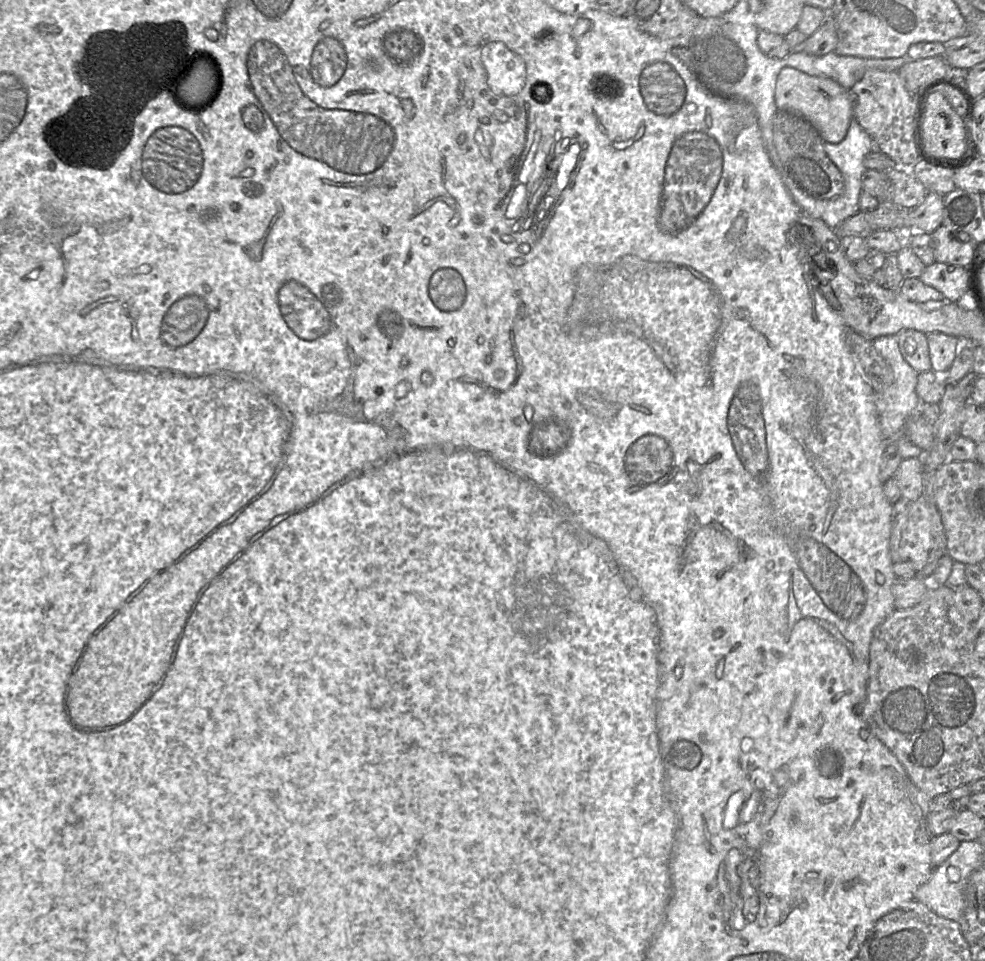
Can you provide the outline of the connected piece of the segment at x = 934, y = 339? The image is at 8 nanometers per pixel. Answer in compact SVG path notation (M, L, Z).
M941 332L927 334L932 370L936 374L945 374L952 365L961 341L952 335Z

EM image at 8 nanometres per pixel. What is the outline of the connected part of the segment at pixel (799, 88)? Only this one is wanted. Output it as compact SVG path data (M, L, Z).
M784 67L780 70L774 101L779 110L796 113L809 121L827 143L841 142L853 118L853 102L849 90L831 78L812 76L793 67Z

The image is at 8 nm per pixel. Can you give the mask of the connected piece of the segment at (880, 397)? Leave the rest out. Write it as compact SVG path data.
M881 336L873 340L876 351L887 361L894 373L894 381L882 392L876 392L876 406L879 414L880 428L884 437L897 445L902 460L919 457L922 460L923 451L913 444L905 433L908 417L919 409L919 397L916 393L918 372L915 371L902 356L897 336Z

